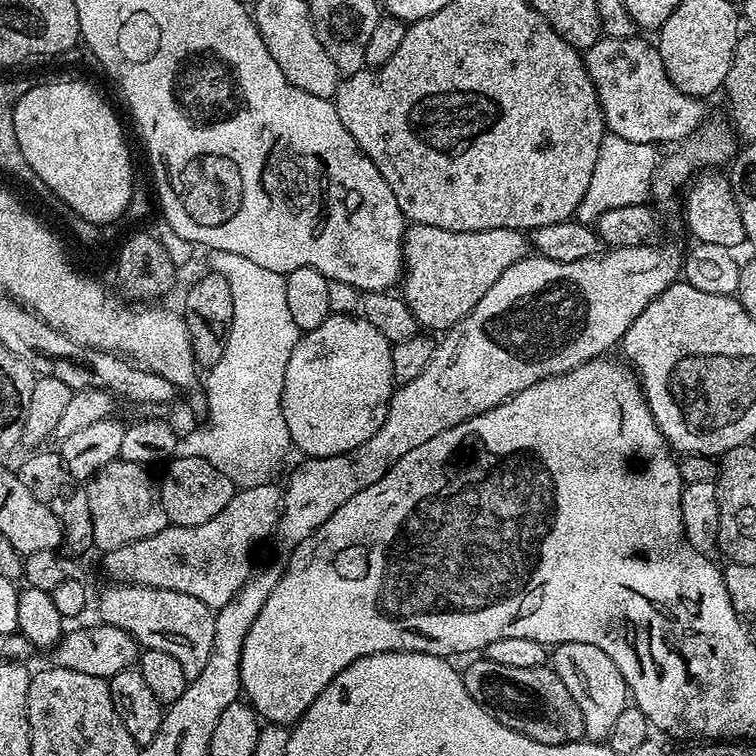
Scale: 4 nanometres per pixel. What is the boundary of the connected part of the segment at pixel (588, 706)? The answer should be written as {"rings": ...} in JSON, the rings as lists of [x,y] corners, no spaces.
{"rings":[[[566,642],[557,644],[550,652],[550,667],[562,678],[566,690],[570,690],[570,698],[578,702],[578,710],[582,710],[584,734],[589,741],[604,742],[622,712],[630,705],[630,693],[626,678],[622,678],[622,670],[610,662],[607,654],[602,654],[598,646],[590,646],[586,642]]]}

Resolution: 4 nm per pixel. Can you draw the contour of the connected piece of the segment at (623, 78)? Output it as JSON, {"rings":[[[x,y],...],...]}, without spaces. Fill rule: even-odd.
{"rings":[[[604,36],[596,40],[594,46],[590,46],[583,53],[588,77],[594,82],[594,90],[600,99],[605,129],[611,135],[626,138],[626,142],[663,146],[663,144],[671,145],[673,142],[685,140],[693,132],[701,131],[705,123],[703,122],[705,101],[690,94],[682,94],[682,90],[678,90],[678,86],[674,86],[674,82],[670,82],[666,74],[666,66],[660,57],[659,47],[655,43],[647,44],[640,39],[623,40]]]}

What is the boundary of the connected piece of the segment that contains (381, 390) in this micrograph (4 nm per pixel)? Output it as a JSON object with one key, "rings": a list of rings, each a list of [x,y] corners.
{"rings":[[[328,316],[326,322],[318,326],[318,330],[301,335],[290,354],[290,362],[286,362],[282,410],[292,443],[305,452],[305,457],[337,456],[362,446],[362,442],[378,434],[388,413],[388,403],[392,401],[396,384],[392,361],[393,343],[383,336],[377,326],[356,316]]]}

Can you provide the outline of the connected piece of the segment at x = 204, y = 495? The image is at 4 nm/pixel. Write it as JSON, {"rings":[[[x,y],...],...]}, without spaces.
{"rings":[[[198,454],[179,456],[167,461],[168,469],[165,470],[164,477],[159,477],[158,480],[162,510],[166,510],[169,525],[177,528],[202,526],[202,522],[210,522],[214,514],[228,505],[238,488],[230,478],[226,478],[226,474],[222,474],[222,470],[215,468]]]}

